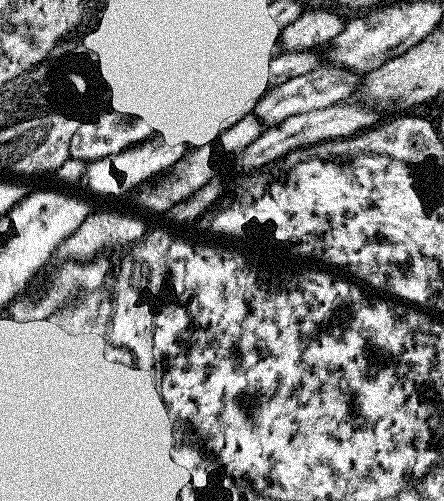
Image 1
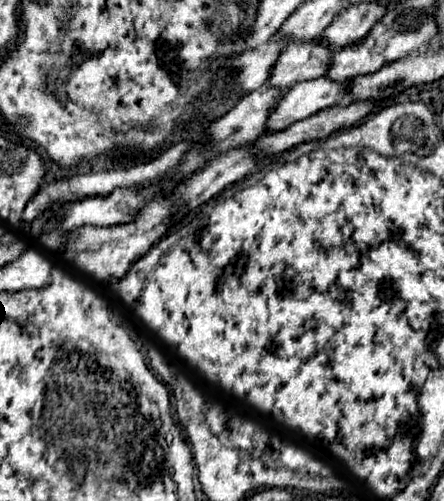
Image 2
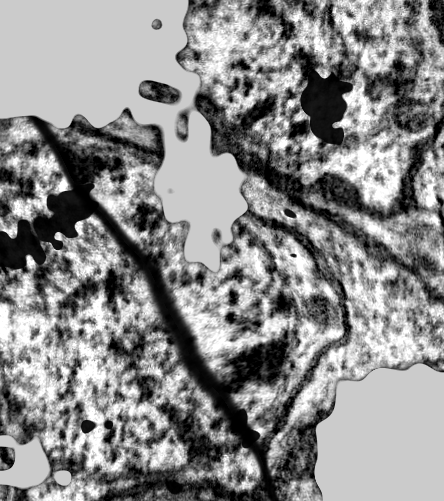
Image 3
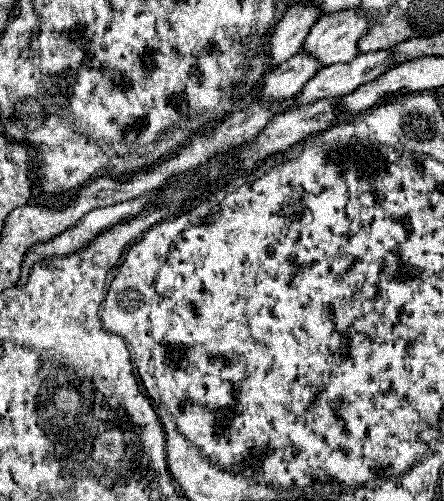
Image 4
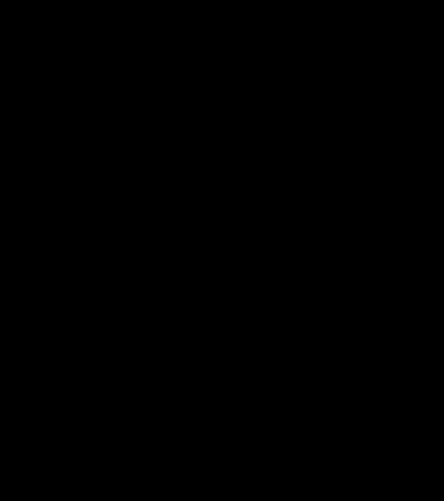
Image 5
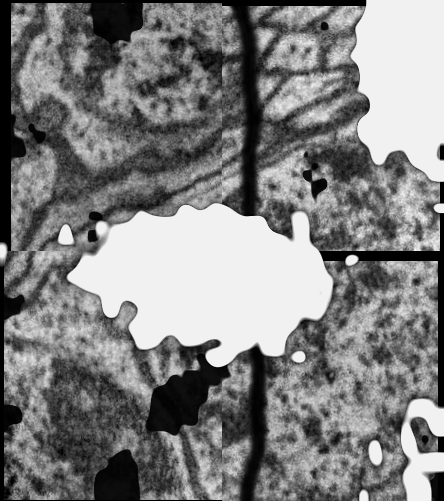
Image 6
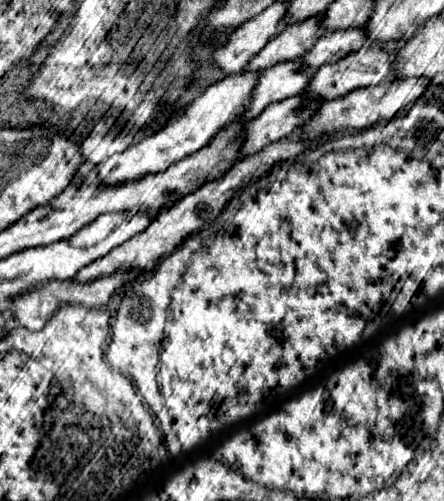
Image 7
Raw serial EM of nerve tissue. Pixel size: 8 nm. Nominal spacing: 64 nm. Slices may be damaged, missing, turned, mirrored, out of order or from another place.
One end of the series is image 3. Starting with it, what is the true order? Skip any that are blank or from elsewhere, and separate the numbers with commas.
3, 4, 6, 2, 7, 1

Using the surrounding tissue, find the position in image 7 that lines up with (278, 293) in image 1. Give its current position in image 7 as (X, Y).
(283, 341)

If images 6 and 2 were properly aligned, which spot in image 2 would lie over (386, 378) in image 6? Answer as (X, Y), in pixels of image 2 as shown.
(400, 379)

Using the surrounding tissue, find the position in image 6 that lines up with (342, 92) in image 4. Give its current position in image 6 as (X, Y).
(320, 97)

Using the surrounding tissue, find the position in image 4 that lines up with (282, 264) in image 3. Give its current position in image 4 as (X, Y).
(157, 260)

